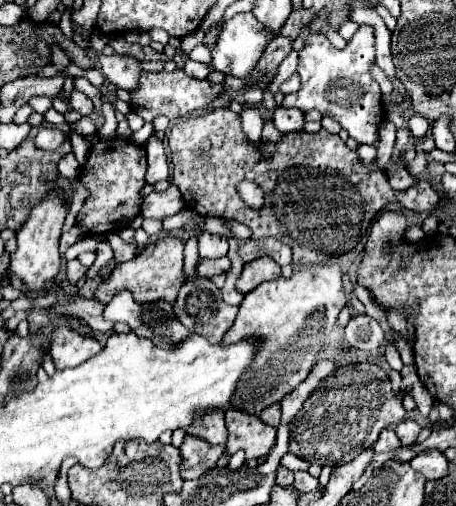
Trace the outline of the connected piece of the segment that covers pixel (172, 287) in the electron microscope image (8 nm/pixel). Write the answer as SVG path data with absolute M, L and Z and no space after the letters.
M167 235L167 237L157 239L157 243L147 245L131 261L117 265L113 269L111 277L97 287L95 297L101 303L109 303L109 299L113 299L115 293L119 293L123 289L129 289L133 293L133 297L139 299L139 303L151 303L151 301L157 301L157 299L165 299L165 301L173 303L177 299L177 293L179 293L181 285L185 283L183 249L185 249L185 241L179 239L179 237Z

